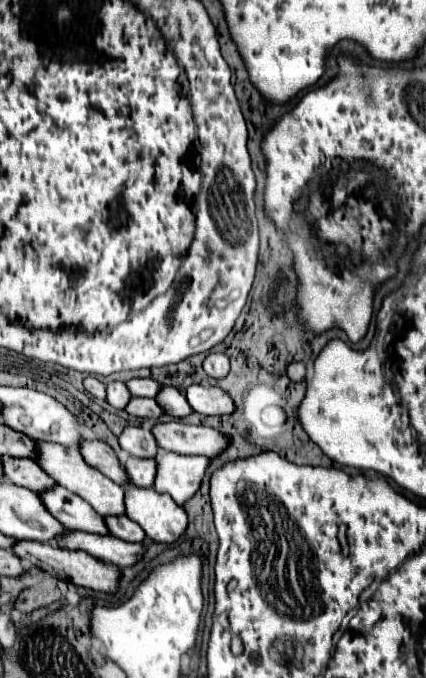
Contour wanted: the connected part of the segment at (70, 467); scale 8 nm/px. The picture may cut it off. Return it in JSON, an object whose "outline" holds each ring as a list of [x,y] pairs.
{"outline":[[[38,443],[38,465],[50,473],[50,477],[56,479],[58,485],[66,487],[68,491],[80,495],[84,501],[88,501],[94,511],[98,511],[102,517],[108,515],[124,515],[126,507],[124,507],[124,489],[118,487],[114,481],[110,481],[106,475],[102,475],[98,469],[90,467],[82,453],[76,447],[64,447],[58,443]]]}

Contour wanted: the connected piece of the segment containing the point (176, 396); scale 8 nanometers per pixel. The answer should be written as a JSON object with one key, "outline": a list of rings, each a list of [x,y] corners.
{"outline":[[[164,387],[158,395],[156,395],[156,401],[160,403],[160,407],[172,415],[172,417],[188,417],[192,415],[194,411],[190,409],[190,403],[186,401],[186,395],[182,391],[178,391],[176,387]]]}

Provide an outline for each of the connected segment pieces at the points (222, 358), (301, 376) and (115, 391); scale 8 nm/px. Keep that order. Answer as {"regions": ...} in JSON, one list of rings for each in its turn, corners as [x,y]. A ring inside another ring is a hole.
{"regions":[[[[210,353],[204,359],[204,371],[214,379],[222,379],[230,371],[230,361],[228,361],[228,357],[224,353]]],[[[290,363],[288,365],[288,377],[294,381],[294,383],[300,383],[306,379],[306,365],[304,363]]],[[[114,381],[114,383],[108,385],[108,397],[106,397],[106,401],[108,401],[112,407],[124,409],[124,407],[128,405],[130,397],[132,397],[132,395],[130,395],[130,391],[126,389],[126,383]]]]}

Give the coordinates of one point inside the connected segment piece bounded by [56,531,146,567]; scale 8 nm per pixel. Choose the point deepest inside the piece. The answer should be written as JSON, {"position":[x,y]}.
{"position":[112,549]}

